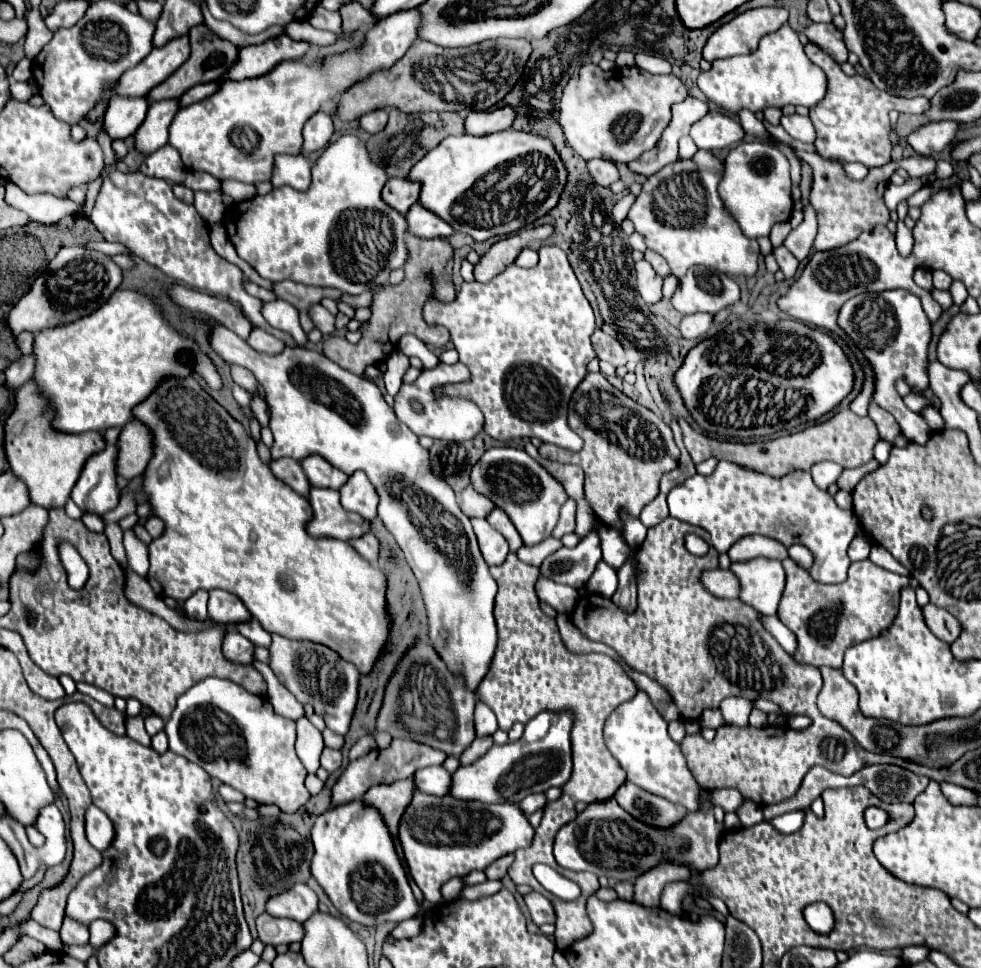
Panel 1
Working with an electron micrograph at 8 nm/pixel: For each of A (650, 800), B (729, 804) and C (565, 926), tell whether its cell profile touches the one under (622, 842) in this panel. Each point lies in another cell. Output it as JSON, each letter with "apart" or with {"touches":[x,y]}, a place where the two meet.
{"A":{"touches":[641,819]},"B":{"touches":[708,799]},"C":{"touches":[555,858]}}

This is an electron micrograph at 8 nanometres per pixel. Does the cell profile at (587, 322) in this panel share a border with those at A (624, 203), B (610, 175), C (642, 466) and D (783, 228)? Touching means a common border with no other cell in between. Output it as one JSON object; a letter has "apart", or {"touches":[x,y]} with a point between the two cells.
{"A":"apart","B":"apart","C":{"touches":[568,425]},"D":"apart"}

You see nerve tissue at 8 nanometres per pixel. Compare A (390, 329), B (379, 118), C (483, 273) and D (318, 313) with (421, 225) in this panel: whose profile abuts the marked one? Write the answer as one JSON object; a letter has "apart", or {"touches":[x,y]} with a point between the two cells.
{"A":{"touches":[427,238]},"B":"apart","C":"apart","D":"apart"}

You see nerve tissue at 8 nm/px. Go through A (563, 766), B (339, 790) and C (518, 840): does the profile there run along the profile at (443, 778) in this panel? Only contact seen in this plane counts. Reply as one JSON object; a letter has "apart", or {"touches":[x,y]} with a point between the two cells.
{"A":{"touches":[449,784]},"B":{"touches":[425,767]},"C":{"touches":[431,794]}}

